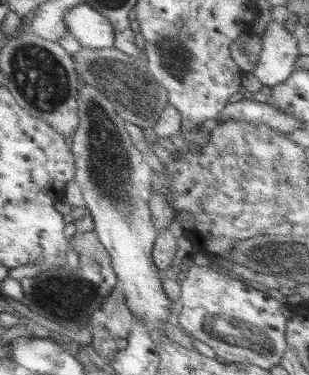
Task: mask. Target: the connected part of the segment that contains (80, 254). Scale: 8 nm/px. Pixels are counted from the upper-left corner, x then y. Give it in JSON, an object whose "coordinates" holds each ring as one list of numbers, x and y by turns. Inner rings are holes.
{"coordinates":[[92,231,76,232,68,239,69,247,77,255,78,267,50,267,50,271,38,271,33,277,20,279,22,289,21,306,25,313,36,313,55,324,67,324,74,330,83,330,93,312,100,308,102,300,112,292,116,277,110,266,110,257]]}

